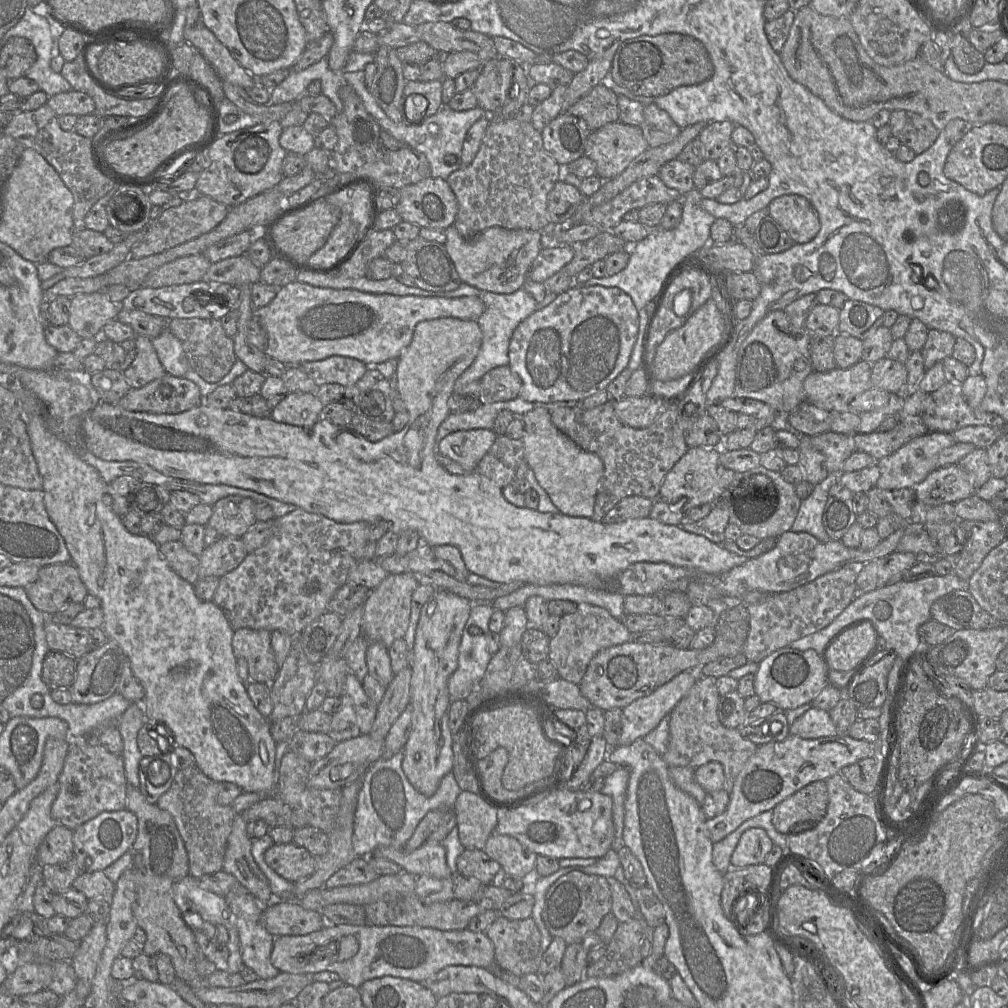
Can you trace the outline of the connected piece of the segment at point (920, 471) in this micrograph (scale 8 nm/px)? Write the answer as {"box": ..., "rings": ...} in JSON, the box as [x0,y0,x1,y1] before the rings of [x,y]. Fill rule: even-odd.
{"box":[876,432,955,490],"rings":[[[943,432],[927,433],[913,439],[892,455],[876,461],[880,470],[876,487],[881,490],[914,489],[932,471],[939,468],[936,467],[938,454],[955,443],[952,434]]]}

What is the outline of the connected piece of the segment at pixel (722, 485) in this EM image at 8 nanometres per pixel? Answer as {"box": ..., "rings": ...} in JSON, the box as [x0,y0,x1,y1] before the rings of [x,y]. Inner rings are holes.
{"box":[659,448,734,513],"rings":[[[689,448],[665,476],[659,499],[686,513],[694,507],[719,501],[733,481],[734,474],[721,464],[720,448]]]}

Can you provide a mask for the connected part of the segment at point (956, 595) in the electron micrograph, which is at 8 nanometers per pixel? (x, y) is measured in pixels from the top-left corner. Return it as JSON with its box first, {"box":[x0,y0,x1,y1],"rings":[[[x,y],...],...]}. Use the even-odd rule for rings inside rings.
{"box":[930,590,1006,631],"rings":[[[955,590],[937,599],[930,608],[931,619],[951,627],[954,631],[963,629],[986,630],[1006,624],[985,611],[967,590]]]}

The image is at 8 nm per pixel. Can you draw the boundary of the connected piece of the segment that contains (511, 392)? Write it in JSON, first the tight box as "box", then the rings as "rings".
{"box":[479,365,522,405],"rings":[[[509,365],[491,369],[479,381],[479,399],[482,405],[515,399],[522,386],[521,378]]]}

